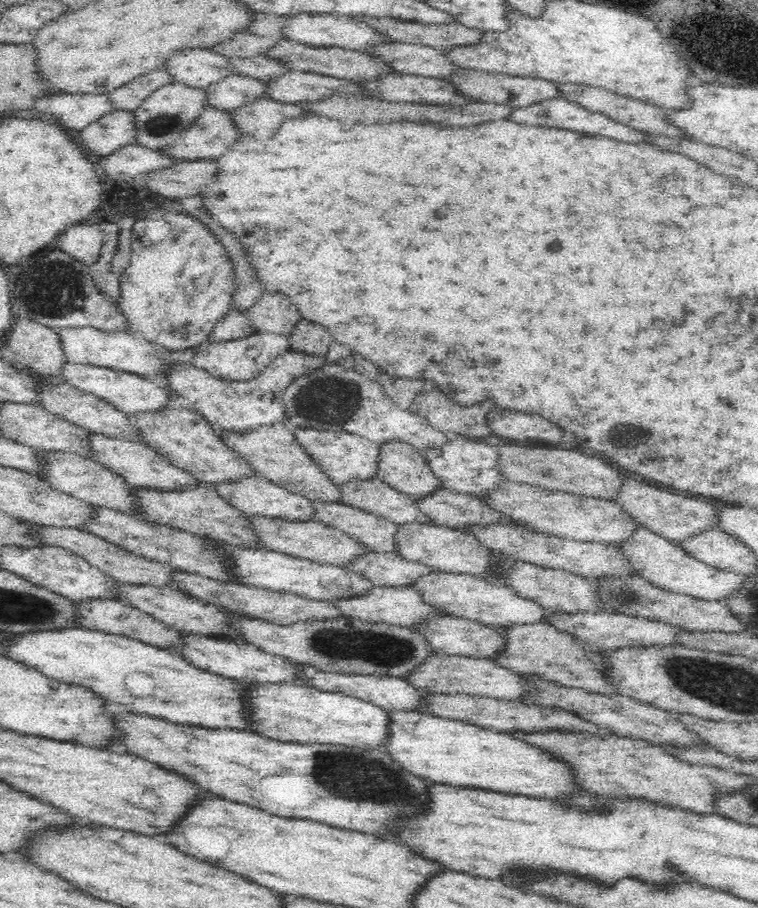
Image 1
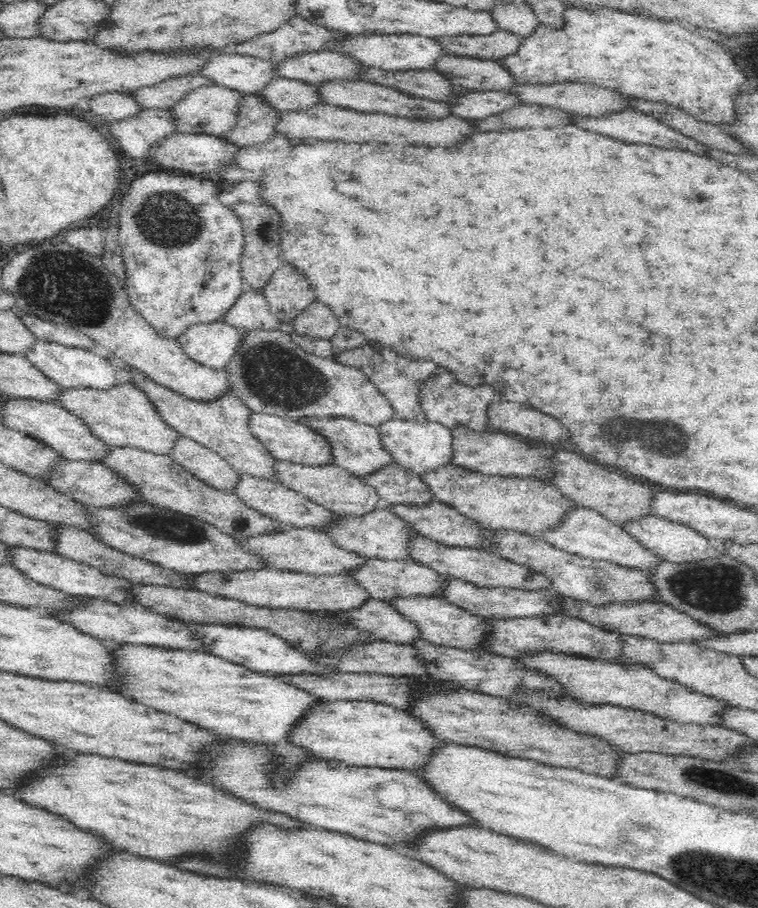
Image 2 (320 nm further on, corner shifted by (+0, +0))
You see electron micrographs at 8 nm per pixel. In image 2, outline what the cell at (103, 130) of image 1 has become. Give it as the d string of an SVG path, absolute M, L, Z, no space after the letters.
M142 109L135 115L126 118L126 120L108 124L108 132L116 140L120 150L126 152L130 158L144 158L154 143L170 136L175 130L169 109Z

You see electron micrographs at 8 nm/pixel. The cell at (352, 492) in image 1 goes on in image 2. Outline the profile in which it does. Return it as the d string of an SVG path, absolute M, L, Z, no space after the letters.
M290 461L277 464L277 482L284 483L291 490L310 498L310 500L344 515L364 516L383 506L379 493L361 477L348 472L345 468L324 464L324 466L306 466Z

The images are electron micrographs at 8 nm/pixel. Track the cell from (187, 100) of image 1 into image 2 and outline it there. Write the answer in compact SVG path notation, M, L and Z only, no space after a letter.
M214 84L188 91L177 103L168 108L175 132L216 137L224 135L235 125L237 104L242 97L241 92Z

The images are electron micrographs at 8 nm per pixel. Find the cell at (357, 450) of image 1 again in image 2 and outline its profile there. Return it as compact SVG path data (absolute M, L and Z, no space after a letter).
M254 413L251 428L252 433L280 461L290 461L294 464L304 464L306 466L334 465L333 444L310 424L304 424L300 421L292 421L291 419L280 418L278 416Z

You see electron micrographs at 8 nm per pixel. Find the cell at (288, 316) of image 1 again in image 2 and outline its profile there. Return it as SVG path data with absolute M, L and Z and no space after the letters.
M281 266L260 290L279 322L290 323L315 301L306 280L290 266Z

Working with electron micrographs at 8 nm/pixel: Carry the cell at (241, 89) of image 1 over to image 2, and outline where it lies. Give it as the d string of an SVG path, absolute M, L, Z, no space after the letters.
M278 76L255 95L278 112L306 108L320 103L316 85Z

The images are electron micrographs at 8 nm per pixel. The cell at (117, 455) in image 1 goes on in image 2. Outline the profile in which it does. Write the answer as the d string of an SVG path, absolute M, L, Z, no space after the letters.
M7 398L5 402L7 406L5 412L2 412L5 417L4 426L49 444L65 459L98 463L100 460L105 460L112 452L112 445L94 435L80 416L60 404L46 404L39 400L18 398Z

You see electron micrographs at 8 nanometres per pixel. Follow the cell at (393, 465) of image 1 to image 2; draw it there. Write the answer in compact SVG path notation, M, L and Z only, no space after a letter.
M304 419L300 422L310 424L333 444L334 464L345 468L357 477L370 476L384 466L396 464L396 457L384 449L382 433L378 428L349 419Z

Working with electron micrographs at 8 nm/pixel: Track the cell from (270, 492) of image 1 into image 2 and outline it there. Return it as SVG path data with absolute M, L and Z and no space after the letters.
M188 437L178 440L172 458L207 486L220 491L234 493L242 480L242 474L222 455Z

